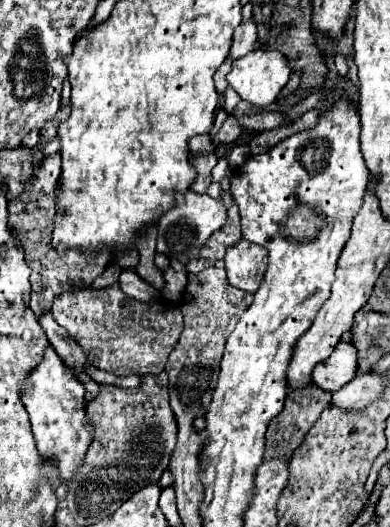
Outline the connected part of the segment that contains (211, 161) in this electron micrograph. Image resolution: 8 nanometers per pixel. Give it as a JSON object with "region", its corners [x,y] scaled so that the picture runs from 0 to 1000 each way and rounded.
{"region":[[[549,292],[508,296],[508,300],[492,296],[492,315],[497,315],[503,326],[508,326],[508,338],[503,338],[503,345],[492,349],[492,361],[508,364],[508,368],[528,368],[533,353],[544,349],[544,319],[554,315],[554,296],[549,296]]]}

